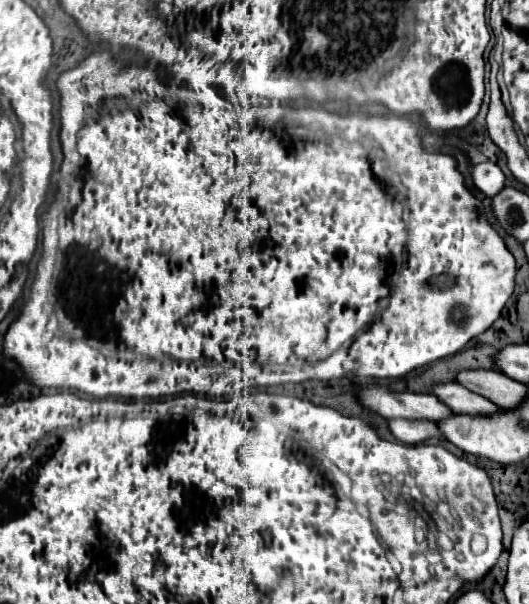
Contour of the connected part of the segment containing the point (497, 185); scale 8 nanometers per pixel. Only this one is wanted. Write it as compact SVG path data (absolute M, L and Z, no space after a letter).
M495 162L473 166L473 184L487 196L495 196L505 186L505 174Z

